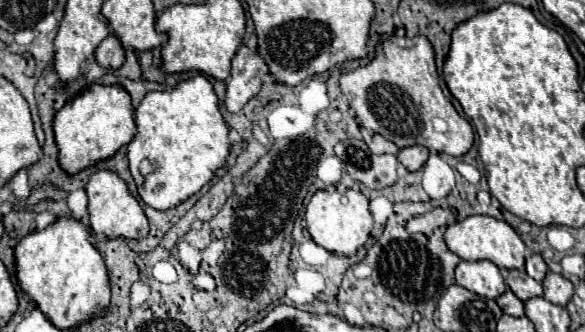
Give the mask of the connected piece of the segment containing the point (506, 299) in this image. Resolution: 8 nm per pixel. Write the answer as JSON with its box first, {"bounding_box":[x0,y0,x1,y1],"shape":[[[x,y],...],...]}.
{"bounding_box":[496,290,524,316],"shape":[[[506,290],[500,298],[496,298],[496,302],[510,316],[524,316],[524,302],[520,298],[516,298],[516,294],[512,294],[512,290]]]}

